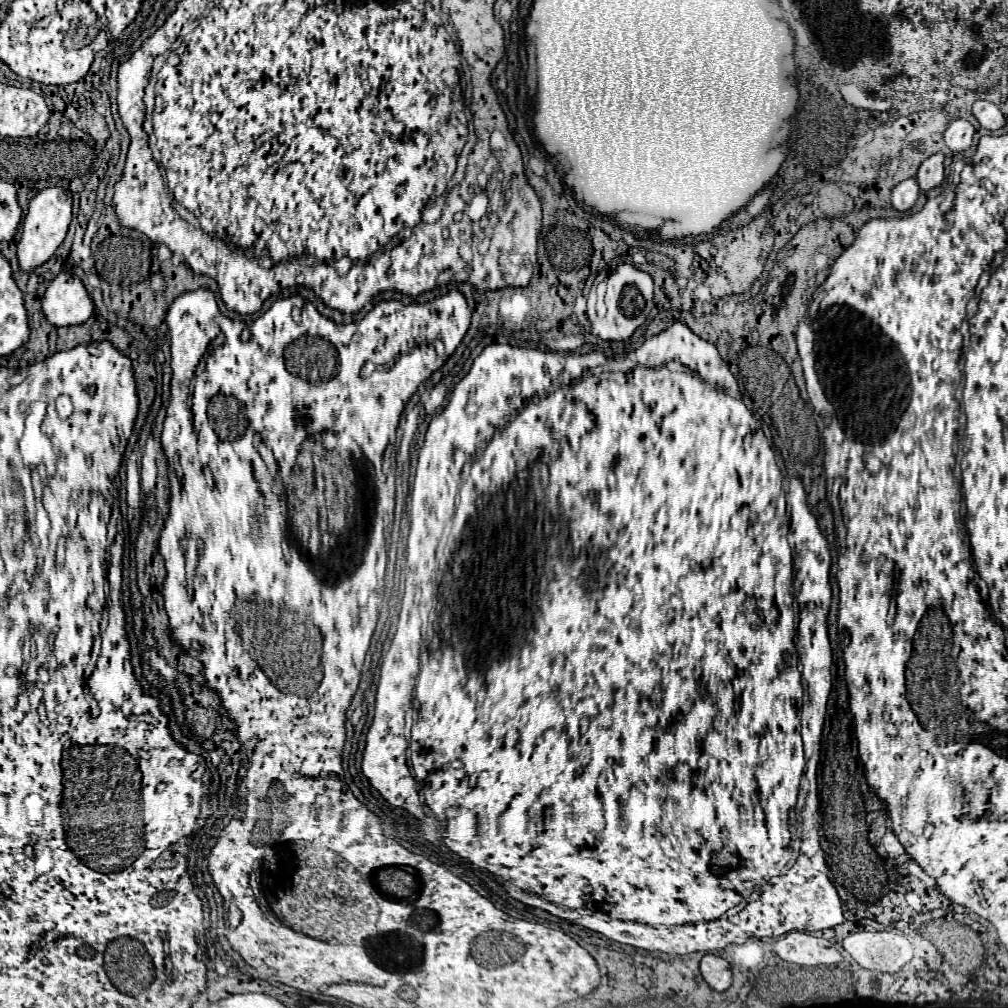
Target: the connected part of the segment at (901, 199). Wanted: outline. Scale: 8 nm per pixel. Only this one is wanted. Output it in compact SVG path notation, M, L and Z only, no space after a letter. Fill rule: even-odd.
M909 178L909 180L903 180L901 184L897 184L891 192L891 202L893 202L893 208L897 208L899 212L907 212L909 208L913 208L913 204L917 202L919 198L919 184L915 178Z

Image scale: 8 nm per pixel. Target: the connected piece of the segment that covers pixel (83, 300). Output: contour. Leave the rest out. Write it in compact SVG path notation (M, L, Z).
M61 272L43 296L43 314L53 326L83 324L91 318L95 304L83 282L69 272Z

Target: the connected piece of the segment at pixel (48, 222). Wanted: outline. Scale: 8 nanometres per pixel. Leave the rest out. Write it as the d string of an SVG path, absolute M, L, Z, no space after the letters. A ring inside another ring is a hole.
M59 186L45 188L29 202L29 212L25 216L21 242L17 246L19 266L23 272L31 272L33 268L45 264L55 254L55 250L59 248L59 244L67 234L71 218L73 218L73 194L65 188L59 188Z

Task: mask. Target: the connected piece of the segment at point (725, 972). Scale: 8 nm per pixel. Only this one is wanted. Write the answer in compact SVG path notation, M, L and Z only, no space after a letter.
M705 954L701 958L701 976L717 992L723 992L731 986L731 968L729 962L715 954Z

